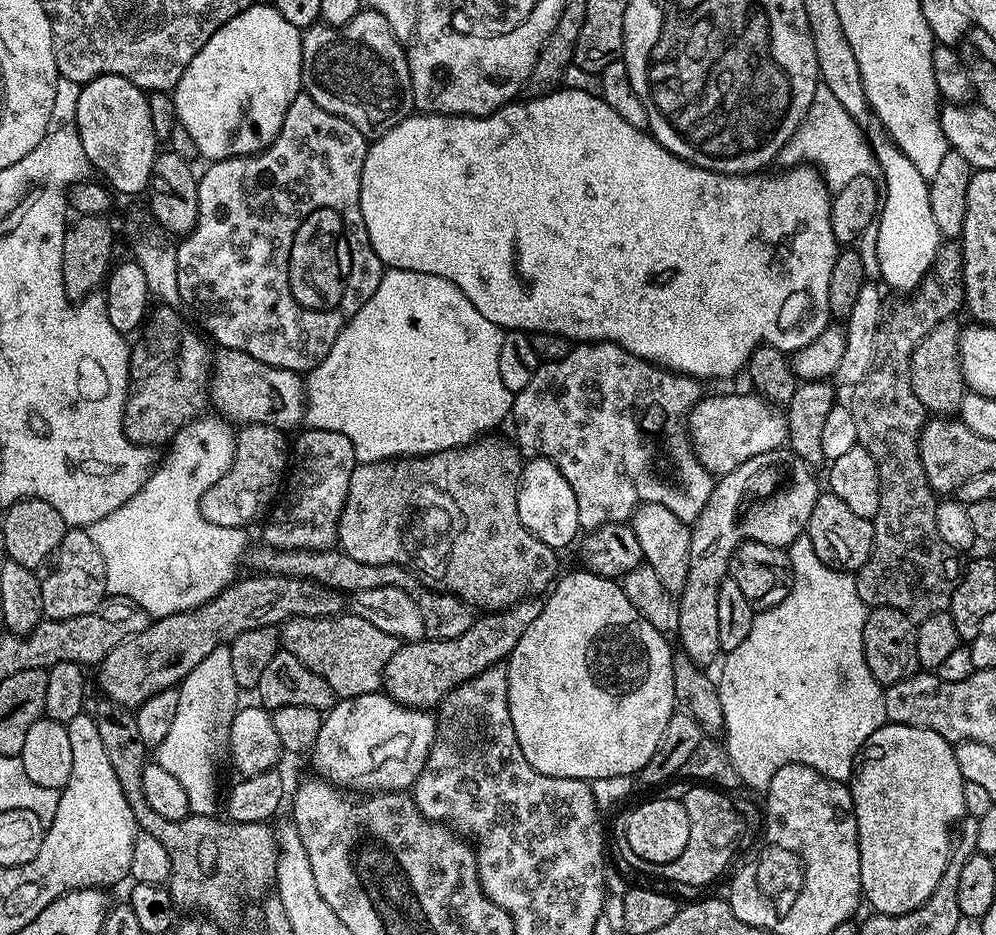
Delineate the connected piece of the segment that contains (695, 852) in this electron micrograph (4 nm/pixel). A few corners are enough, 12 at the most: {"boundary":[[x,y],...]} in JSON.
{"boundary":[[727,791],[682,796],[690,842],[650,872],[700,888],[735,858],[744,816]]}

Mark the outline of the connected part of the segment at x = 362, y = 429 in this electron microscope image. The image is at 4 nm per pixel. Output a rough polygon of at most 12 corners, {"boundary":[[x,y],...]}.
{"boundary":[[388,268],[307,373],[361,464],[507,421],[505,329]]}

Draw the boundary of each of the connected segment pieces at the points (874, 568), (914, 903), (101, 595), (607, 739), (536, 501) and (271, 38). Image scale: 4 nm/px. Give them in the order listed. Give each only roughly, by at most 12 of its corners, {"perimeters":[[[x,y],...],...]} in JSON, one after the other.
{"perimeters":[[[961,253],[876,329],[851,389],[856,443],[878,466],[869,609],[951,609],[962,575],[939,536],[920,457],[912,351],[965,307]],[[885,722],[850,787],[872,912],[922,906],[965,815],[953,741]],[[65,531],[41,579],[49,620],[90,614],[105,599],[106,566],[90,534]],[[561,575],[507,657],[547,776],[635,777],[677,711],[669,637]],[[552,460],[523,465],[518,518],[563,550],[581,535],[574,490]],[[271,3],[230,18],[176,83],[205,161],[278,138],[302,32]]]}

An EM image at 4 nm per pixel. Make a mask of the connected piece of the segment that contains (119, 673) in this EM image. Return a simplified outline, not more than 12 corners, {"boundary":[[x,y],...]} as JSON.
{"boundary":[[299,576],[241,579],[153,619],[98,666],[135,710],[251,628],[334,616],[345,597]]}

